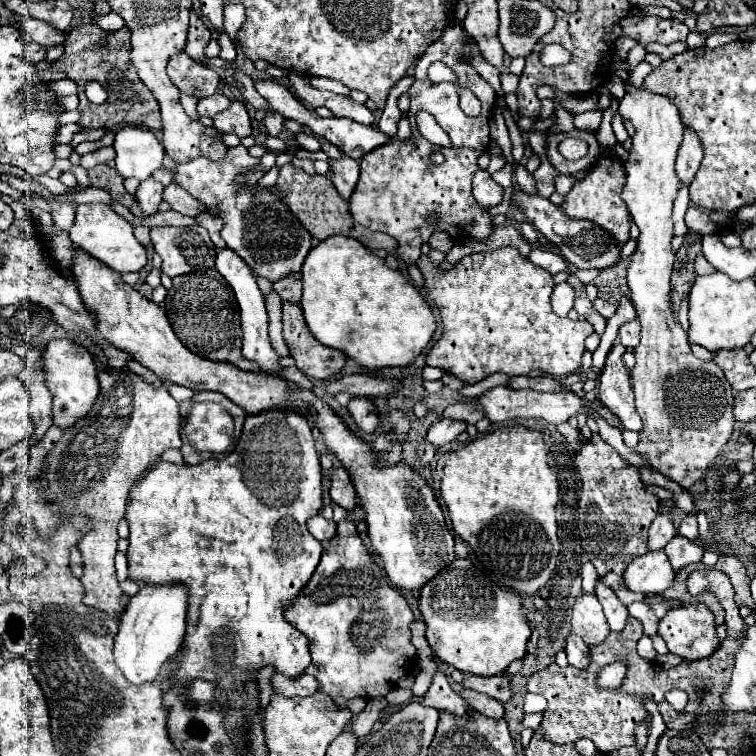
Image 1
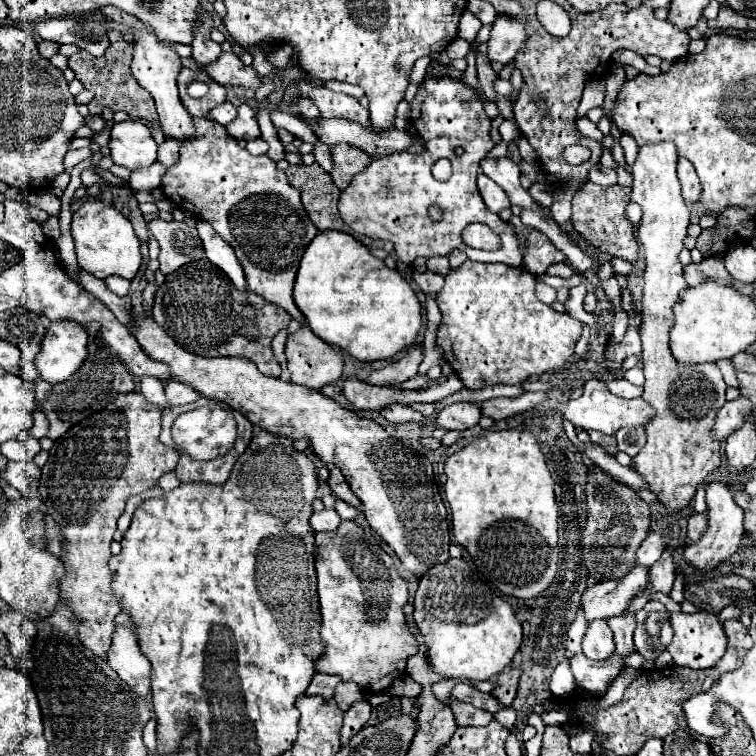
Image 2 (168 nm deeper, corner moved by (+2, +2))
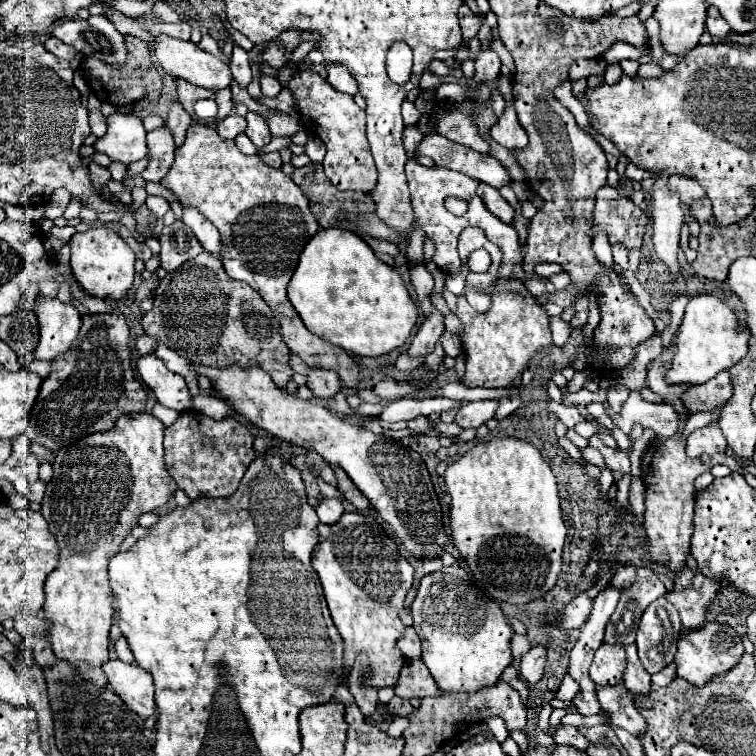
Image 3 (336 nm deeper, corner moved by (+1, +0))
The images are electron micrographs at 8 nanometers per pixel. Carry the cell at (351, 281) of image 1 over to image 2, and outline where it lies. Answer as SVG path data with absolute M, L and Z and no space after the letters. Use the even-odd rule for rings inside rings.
M321 231L305 249L293 299L317 337L361 361L391 359L411 347L421 329L421 303L411 285L343 231Z

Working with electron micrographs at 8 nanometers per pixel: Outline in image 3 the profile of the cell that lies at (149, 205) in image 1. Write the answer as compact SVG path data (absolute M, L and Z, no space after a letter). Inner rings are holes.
M166 127L148 133L148 151L148 167L144 169L142 177L146 181L160 181L170 171L174 161L172 135L168 135Z

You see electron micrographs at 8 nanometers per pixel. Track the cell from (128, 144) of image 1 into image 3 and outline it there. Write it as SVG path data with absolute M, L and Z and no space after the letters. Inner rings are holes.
M114 113L108 117L108 131L94 143L94 151L106 153L112 161L130 165L148 155L146 129L136 115Z

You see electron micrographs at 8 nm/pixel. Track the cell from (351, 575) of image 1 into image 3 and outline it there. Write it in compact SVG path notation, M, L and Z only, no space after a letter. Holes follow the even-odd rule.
M344 513L336 525L320 523L318 531L320 541L312 551L312 567L320 577L332 621L344 641L344 681L356 657L362 653L370 661L370 671L362 675L362 681L374 689L394 687L406 663L396 647L396 641L406 629L398 613L404 609L404 597L412 587L414 569L398 553L386 523L372 513Z

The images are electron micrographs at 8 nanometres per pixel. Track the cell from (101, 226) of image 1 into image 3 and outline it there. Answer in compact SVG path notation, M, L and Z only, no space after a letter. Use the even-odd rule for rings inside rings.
M92 227L84 233L76 233L70 241L70 247L72 247L72 257L70 257L72 273L86 293L100 297L100 299L104 299L104 297L122 299L126 295L126 291L132 287L134 273L136 273L134 271L136 255L128 247L128 243L112 229Z

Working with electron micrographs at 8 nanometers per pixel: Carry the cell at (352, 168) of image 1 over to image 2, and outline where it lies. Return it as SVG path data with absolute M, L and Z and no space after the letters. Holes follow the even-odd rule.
M317 143L315 147L313 147L313 157L315 157L315 161L325 169L325 171L331 171L333 169L333 161L331 161L331 149L325 145L325 143Z

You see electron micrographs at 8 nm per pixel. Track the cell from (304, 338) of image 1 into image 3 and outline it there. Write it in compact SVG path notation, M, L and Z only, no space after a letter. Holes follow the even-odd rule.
M310 367L306 383L318 399L330 399L340 391L340 377L336 371L326 371L320 367Z

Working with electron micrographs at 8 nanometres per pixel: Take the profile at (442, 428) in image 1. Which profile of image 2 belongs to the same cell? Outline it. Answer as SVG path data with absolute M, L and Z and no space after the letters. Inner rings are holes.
M455 403L445 409L441 409L435 417L437 425L443 429L455 429L455 431L465 431L473 425L477 425L481 419L481 409L477 403Z

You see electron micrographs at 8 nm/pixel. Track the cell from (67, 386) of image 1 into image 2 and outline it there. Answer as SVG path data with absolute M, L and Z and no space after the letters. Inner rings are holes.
M51 321L51 325L47 327L47 333L41 341L41 351L35 357L35 367L39 371L39 375L49 381L51 385L61 383L65 379L69 379L85 361L87 357L87 331L83 329L83 325L75 325L75 321Z

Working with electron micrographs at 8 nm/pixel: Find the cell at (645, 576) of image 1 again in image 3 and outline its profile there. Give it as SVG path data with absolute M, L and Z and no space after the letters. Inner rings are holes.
M580 593L578 597L574 597L570 601L570 605L564 611L564 617L560 621L560 625L568 631L578 631L590 617L592 613L592 599L586 593Z

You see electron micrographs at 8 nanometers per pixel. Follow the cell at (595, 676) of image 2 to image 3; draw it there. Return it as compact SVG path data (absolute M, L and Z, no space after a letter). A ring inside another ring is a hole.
M624 683L598 685L596 695L598 695L600 707L610 713L610 727L622 727L636 737L644 733L646 729L644 717L634 707L632 693L624 687Z

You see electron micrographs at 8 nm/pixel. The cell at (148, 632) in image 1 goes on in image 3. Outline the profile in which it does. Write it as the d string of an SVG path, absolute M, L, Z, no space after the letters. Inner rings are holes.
M110 659L102 669L108 675L110 687L132 707L132 711L144 717L154 713L154 685L148 671L136 663L124 663L122 659Z

